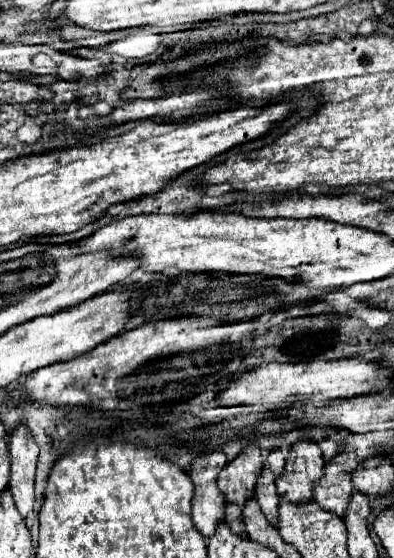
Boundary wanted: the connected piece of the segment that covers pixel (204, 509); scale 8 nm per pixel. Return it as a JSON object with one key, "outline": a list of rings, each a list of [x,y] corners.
{"outline":[[[213,451],[197,457],[191,465],[189,477],[195,485],[193,497],[193,525],[205,537],[211,539],[225,517],[225,497],[217,489],[217,477],[227,459],[223,451]]]}

